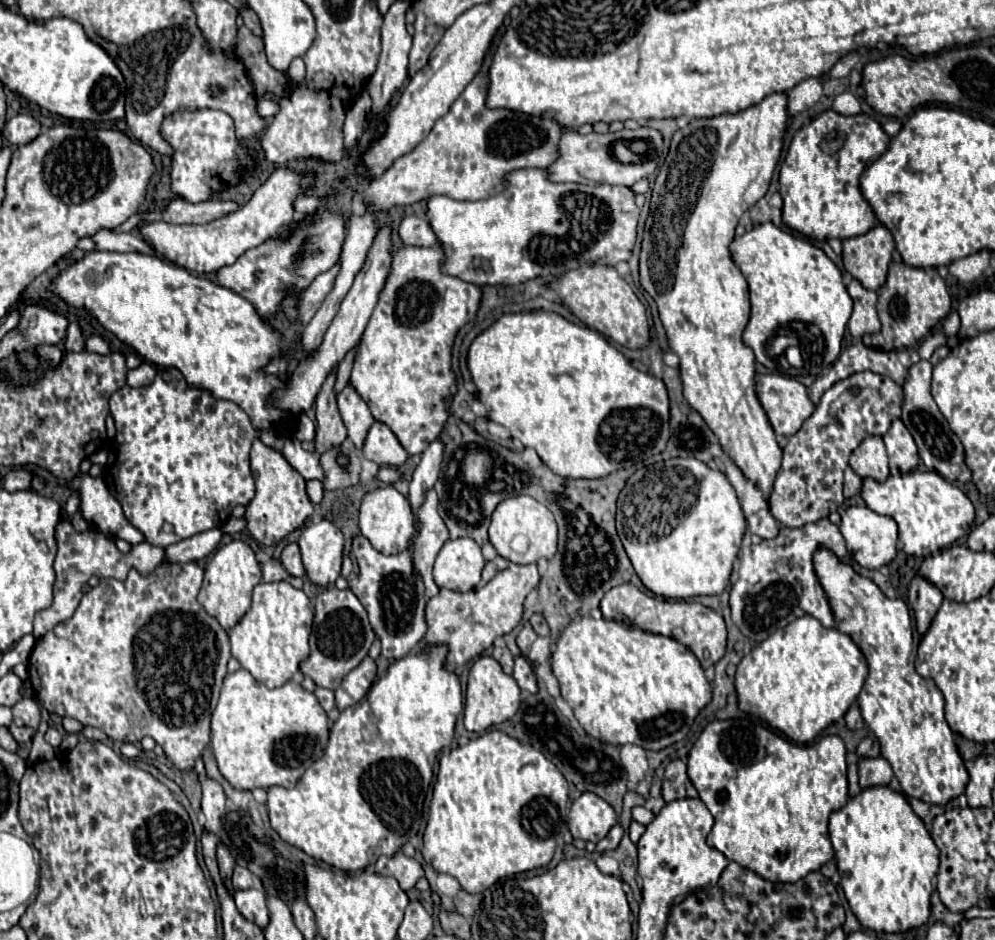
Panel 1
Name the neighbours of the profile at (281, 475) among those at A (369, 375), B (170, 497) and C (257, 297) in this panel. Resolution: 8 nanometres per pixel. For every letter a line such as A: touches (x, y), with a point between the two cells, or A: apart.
A: apart
B: touches (251, 473)
C: apart

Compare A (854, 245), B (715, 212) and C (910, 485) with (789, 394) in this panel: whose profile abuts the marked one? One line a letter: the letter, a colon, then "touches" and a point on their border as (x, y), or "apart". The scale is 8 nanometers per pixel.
A: apart
B: touches (763, 408)
C: apart

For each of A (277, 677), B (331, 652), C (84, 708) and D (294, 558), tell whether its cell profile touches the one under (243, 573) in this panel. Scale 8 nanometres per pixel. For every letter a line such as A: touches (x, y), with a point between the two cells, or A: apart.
A: touches (250, 605)
B: apart
C: touches (204, 607)
D: apart

